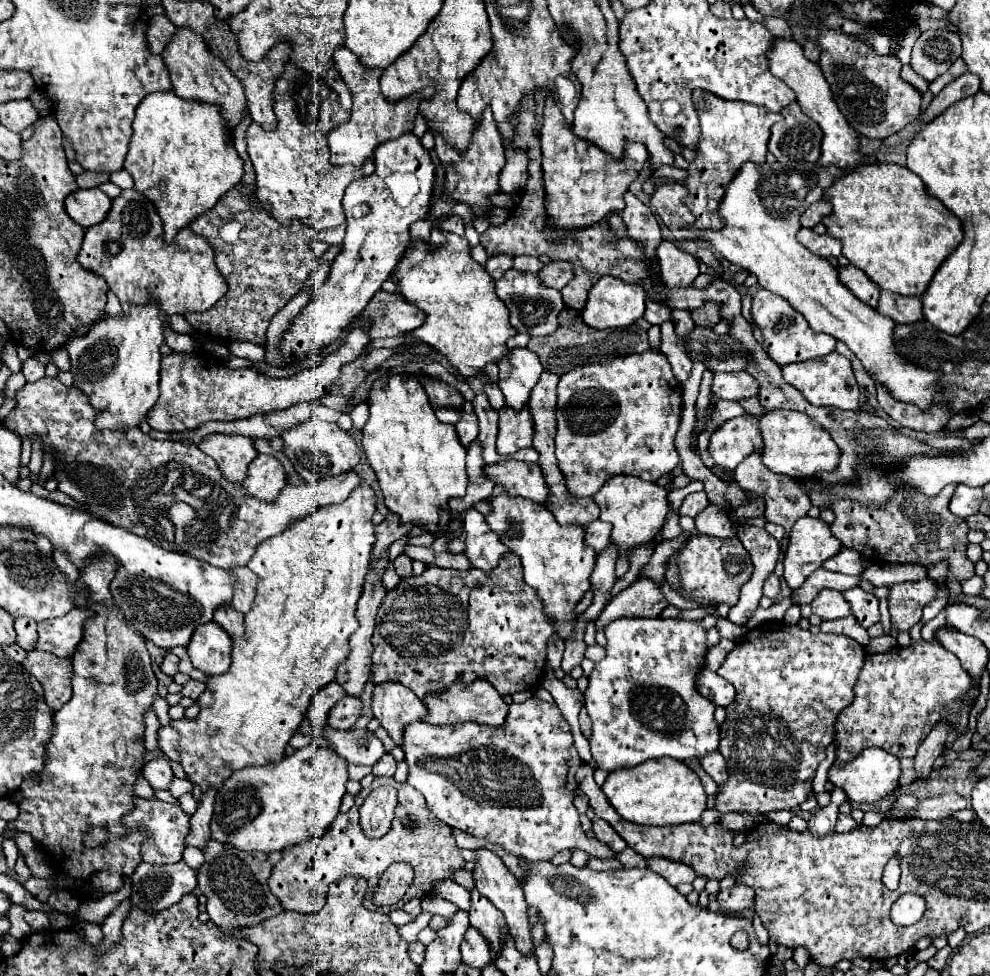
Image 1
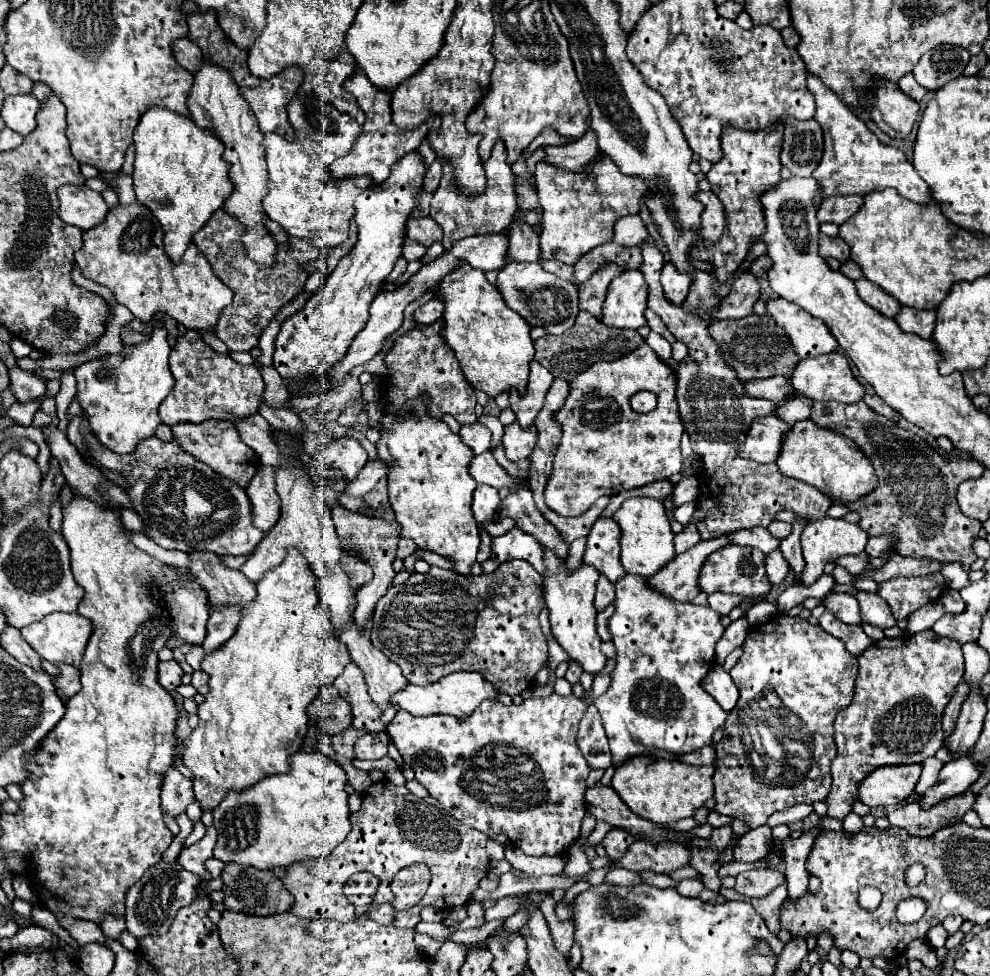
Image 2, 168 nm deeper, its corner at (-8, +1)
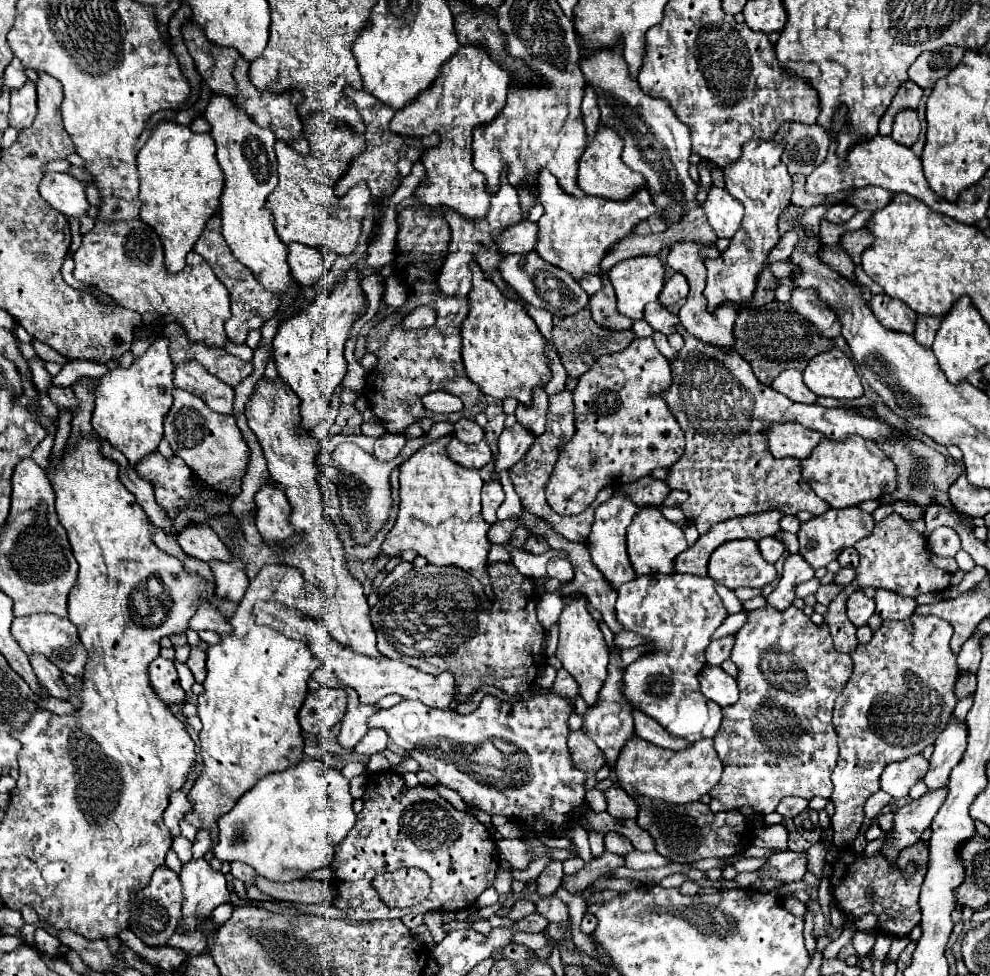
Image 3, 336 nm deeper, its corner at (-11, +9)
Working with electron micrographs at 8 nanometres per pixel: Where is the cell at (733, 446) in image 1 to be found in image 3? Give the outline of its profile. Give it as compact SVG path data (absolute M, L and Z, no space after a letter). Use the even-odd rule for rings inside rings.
M775 424L775 428L767 432L769 452L775 458L795 456L805 460L807 456L811 456L813 448L819 444L821 438L821 432L803 428L801 424Z

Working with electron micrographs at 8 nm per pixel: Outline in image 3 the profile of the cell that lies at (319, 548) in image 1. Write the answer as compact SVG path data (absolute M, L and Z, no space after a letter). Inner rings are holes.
M269 564L251 580L235 616L229 620L233 634L223 636L217 646L207 648L205 692L199 694L197 706L197 716L203 724L199 732L203 770L189 792L189 800L199 816L195 828L207 828L213 844L217 844L217 818L229 812L257 780L271 772L283 772L303 760L303 736L297 712L307 696L307 680L319 666L319 660L311 656L305 644L283 638L273 628L257 626L255 616L251 616L257 600L277 600L318 618L317 606L323 606L325 596L318 587L305 582L297 568Z

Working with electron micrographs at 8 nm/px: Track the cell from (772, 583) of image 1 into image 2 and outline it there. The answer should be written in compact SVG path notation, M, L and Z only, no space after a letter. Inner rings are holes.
M774 550L766 556L766 574L770 578L770 584L772 586L780 586L788 574L788 562L784 560L782 552L780 550Z

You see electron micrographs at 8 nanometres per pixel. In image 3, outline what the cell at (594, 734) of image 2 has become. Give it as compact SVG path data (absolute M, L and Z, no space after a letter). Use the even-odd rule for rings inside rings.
M583 730L571 732L567 746L571 750L573 766L581 772L587 772L587 776L589 774L593 776L605 764L603 752L599 752L599 748L595 748L595 742Z

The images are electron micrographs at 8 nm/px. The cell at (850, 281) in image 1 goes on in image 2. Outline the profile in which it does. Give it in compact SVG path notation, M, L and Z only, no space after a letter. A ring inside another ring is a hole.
M858 278L856 280L856 290L858 290L858 294L860 294L860 298L866 302L866 304L870 304L874 310L878 310L880 314L884 314L884 316L890 316L890 318L894 318L896 316L896 312L898 312L898 300L896 298L892 298L892 296L888 296L888 292L884 292L882 288L878 288L874 282L870 282L868 278Z

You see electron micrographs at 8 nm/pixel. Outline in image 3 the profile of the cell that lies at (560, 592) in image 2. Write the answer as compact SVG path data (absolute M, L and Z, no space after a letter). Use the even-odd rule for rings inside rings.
M571 596L571 600L565 604L559 616L559 646L557 646L555 656L561 660L563 668L571 672L571 676L579 684L579 696L587 702L587 706L593 706L607 680L609 648L597 622L587 612L585 596Z

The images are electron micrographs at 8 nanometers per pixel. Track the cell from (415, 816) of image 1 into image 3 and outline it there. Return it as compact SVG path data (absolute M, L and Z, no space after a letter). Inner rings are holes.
M381 772L367 778L363 794L363 810L351 828L347 840L339 846L333 860L333 877L330 884L336 890L332 902L351 920L399 918L407 912L455 912L469 908L483 890L493 886L499 868L497 846L489 830L477 822L471 812L459 812L435 788L415 786L403 790L403 778L395 772ZM399 868L421 868L431 878L431 892L413 908L387 908L373 888L373 878L381 872Z

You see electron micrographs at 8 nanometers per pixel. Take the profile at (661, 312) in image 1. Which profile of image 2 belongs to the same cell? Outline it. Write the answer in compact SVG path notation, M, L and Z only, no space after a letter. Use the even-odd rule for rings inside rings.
M646 310L646 320L648 320L648 326L652 328L652 332L658 332L662 334L668 342L674 342L676 338L672 338L672 332L668 332L666 324L660 320L660 316L656 316L652 310Z

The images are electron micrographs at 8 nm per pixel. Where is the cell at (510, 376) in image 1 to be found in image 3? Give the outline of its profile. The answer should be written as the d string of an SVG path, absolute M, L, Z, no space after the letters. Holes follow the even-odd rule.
M535 388L535 400L531 406L519 404L515 410L517 422L529 430L533 436L541 436L545 432L545 420L547 420L547 394L543 388Z

